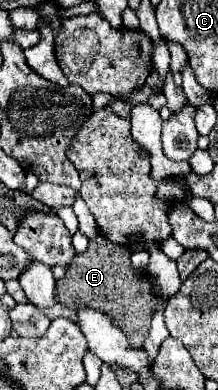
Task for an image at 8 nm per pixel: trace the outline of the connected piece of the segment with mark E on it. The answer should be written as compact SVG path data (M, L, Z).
M98 235L90 241L88 251L74 257L72 265L68 265L66 275L56 283L56 297L62 305L68 305L76 311L76 305L92 305L92 309L100 309L128 333L128 341L142 349L142 341L148 335L148 325L152 311L158 303L154 293L150 291L150 281L144 279L144 271L132 267L128 259L128 251L122 245L106 241L106 237Z

